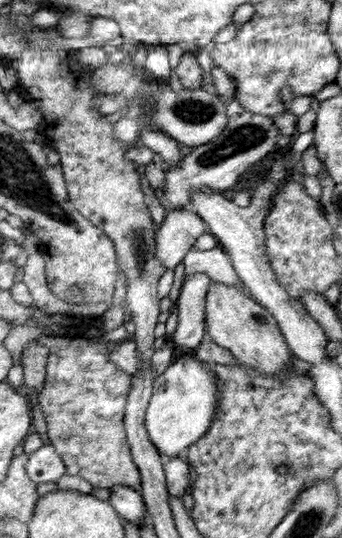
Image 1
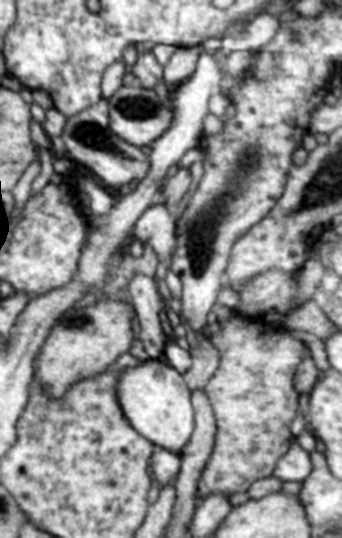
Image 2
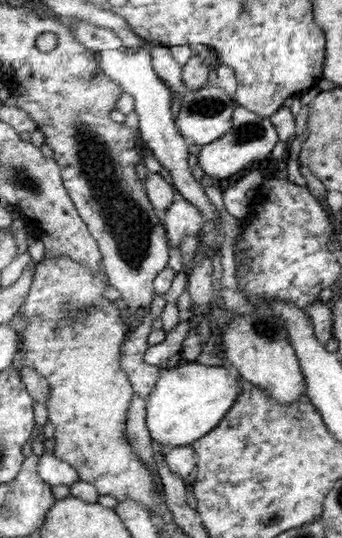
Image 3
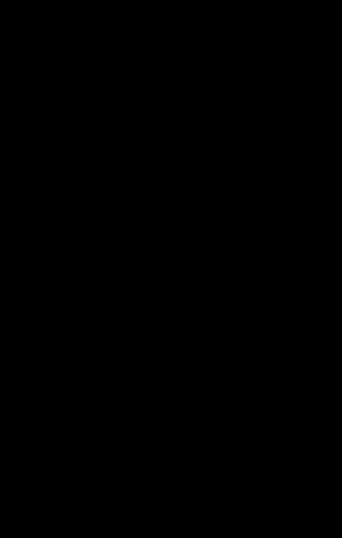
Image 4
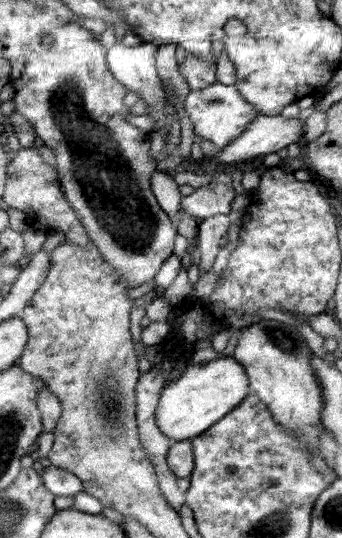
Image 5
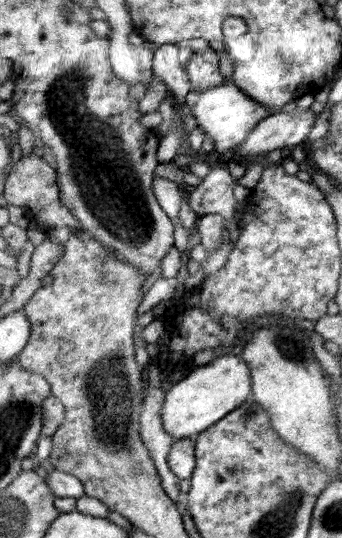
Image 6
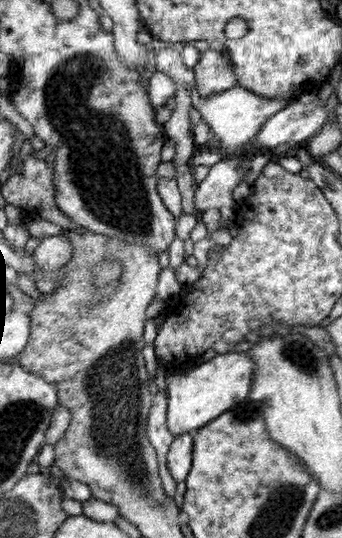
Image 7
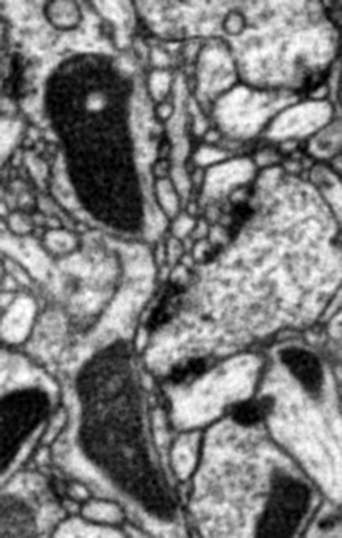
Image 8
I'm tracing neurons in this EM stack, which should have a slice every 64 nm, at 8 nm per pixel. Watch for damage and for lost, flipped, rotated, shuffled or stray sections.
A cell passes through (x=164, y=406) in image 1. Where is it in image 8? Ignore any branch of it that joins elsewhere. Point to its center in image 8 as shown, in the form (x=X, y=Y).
(x=216, y=393)

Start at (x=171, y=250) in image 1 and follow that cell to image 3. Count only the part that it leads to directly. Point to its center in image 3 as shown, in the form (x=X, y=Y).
(x=182, y=219)

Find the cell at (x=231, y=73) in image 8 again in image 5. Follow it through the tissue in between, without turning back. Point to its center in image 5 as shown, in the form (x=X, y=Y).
(x=200, y=73)

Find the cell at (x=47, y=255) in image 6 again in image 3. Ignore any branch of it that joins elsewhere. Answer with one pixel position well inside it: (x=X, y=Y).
(x=8, y=304)

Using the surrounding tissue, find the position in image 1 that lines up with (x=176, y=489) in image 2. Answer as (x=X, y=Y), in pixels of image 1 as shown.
(x=164, y=491)

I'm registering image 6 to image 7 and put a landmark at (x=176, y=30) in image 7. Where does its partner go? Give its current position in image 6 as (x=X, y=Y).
(x=172, y=30)

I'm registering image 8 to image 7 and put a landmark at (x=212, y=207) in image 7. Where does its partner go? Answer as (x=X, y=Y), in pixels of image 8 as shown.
(x=211, y=210)

